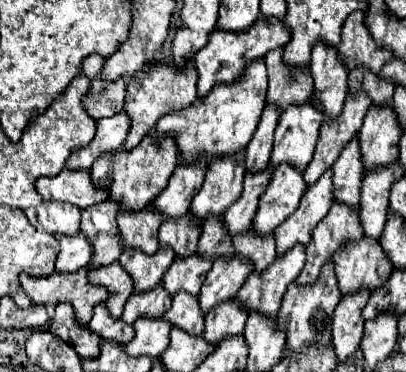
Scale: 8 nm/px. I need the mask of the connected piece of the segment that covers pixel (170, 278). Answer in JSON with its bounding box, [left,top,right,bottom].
[163,252,213,296]

